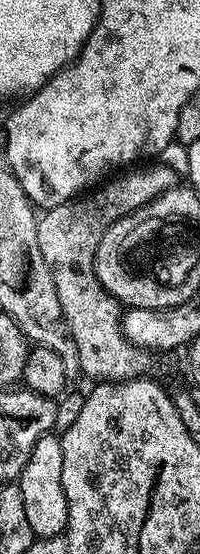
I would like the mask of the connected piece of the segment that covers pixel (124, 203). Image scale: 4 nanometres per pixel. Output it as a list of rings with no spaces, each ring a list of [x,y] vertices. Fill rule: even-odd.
[[[154,164],[127,169],[114,176],[119,178],[111,177],[107,186],[99,185],[64,204],[53,206],[38,219],[40,256],[44,256],[44,264],[48,264],[52,272],[52,280],[56,280],[56,296],[60,296],[64,320],[72,340],[76,340],[82,374],[93,380],[125,380],[139,373],[139,351],[122,335],[120,303],[100,285],[94,271],[94,257],[104,232],[108,232],[112,223],[179,185],[179,175],[172,169],[161,164],[150,165]]]

